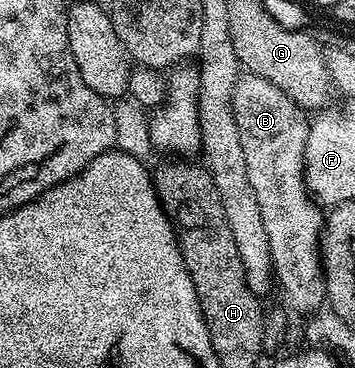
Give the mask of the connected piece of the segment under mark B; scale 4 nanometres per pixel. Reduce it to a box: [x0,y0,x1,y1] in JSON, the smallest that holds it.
[231,75,325,315]

